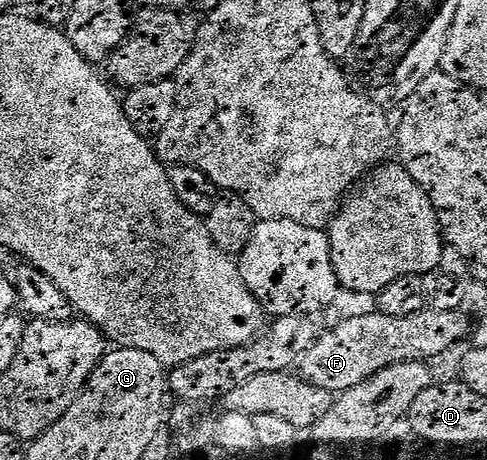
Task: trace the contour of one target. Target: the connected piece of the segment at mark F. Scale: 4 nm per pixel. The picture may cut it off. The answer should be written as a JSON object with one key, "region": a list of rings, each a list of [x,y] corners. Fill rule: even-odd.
{"region":[[[426,307],[412,315],[391,316],[369,311],[348,317],[333,329],[325,328],[319,339],[303,353],[298,362],[299,376],[314,383],[314,387],[322,387],[322,391],[339,395],[391,365],[411,361],[435,362],[435,357],[450,352],[463,341],[465,344],[464,312],[463,308],[434,311]]]}

